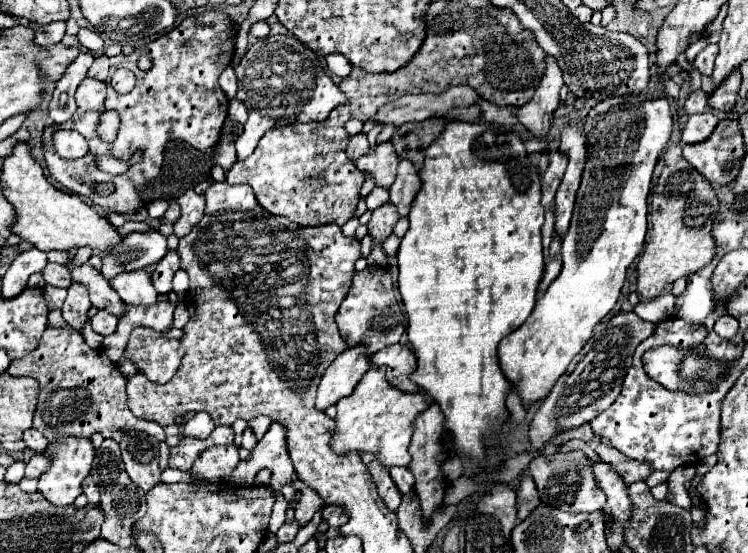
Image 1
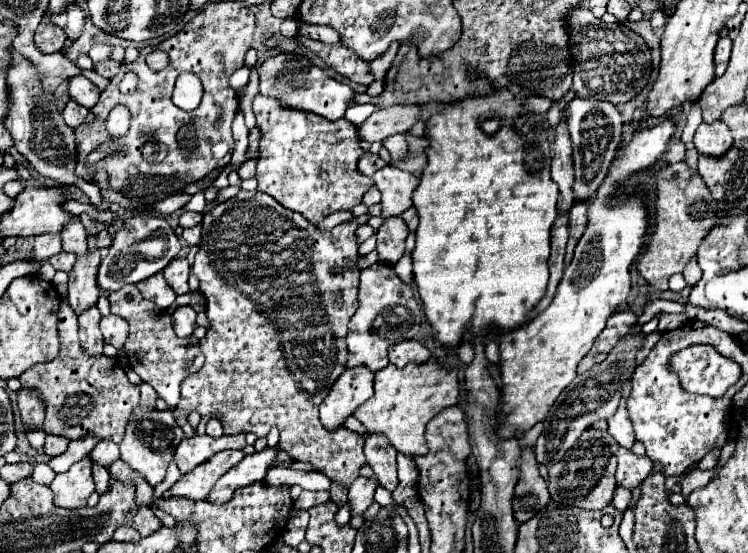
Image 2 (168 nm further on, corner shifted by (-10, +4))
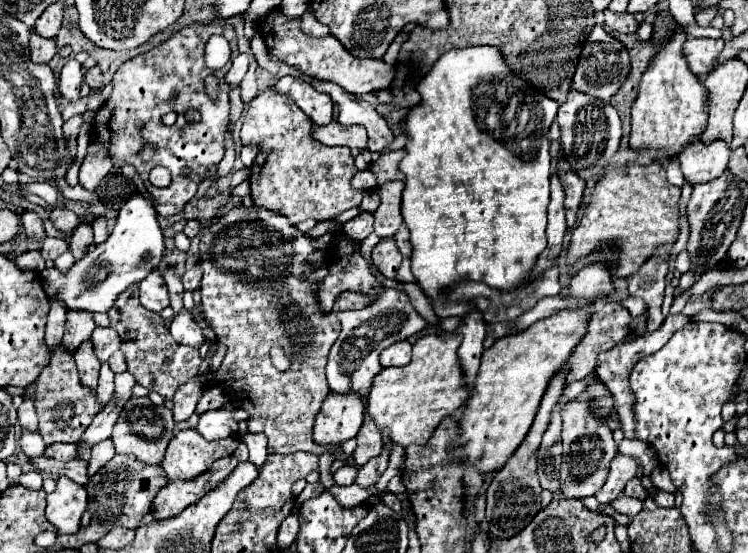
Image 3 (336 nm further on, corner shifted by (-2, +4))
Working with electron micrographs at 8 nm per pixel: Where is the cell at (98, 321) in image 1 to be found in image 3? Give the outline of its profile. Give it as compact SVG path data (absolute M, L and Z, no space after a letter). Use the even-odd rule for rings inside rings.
M96 328L92 334L92 346L98 360L106 362L120 348L120 340L114 328Z

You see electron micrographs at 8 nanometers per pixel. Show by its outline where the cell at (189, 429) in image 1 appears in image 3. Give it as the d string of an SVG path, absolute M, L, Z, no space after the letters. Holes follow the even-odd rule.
M224 404L218 410L208 410L206 414L200 416L200 422L198 422L196 430L206 440L220 440L220 438L238 434L238 422L234 418L234 406Z

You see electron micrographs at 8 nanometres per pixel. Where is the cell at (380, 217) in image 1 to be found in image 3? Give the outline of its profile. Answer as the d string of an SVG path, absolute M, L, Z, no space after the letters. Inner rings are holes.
M394 238L380 240L380 244L372 250L372 262L384 278L394 278L396 276L396 272L400 268L400 262L402 262L402 254L398 252L398 246L396 246Z

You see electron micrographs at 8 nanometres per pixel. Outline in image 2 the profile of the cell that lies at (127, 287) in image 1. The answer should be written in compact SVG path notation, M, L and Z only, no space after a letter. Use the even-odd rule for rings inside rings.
M158 272L154 276L150 276L150 280L142 280L142 284L136 284L138 290L142 292L142 296L146 300L152 300L158 304L158 308L170 308L170 304L176 300L174 290L166 284L164 276Z

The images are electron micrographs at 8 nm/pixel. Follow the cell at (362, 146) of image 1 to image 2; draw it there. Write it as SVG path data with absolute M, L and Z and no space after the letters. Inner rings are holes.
M364 152L364 156L360 158L358 162L358 170L366 176L372 176L378 168L382 168L386 162L378 156L378 154L370 154L370 152Z

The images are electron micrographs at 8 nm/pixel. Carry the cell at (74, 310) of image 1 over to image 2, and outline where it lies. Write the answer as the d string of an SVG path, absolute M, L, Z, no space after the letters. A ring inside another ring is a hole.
M98 306L90 308L88 312L82 312L78 316L78 320L80 320L80 342L92 356L102 354L104 340L102 340L102 332L98 328L100 318L102 318L102 314L100 314Z

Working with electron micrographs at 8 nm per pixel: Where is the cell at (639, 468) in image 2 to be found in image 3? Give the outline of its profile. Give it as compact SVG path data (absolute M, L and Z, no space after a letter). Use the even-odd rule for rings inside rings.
M618 454L618 456L612 460L612 464L610 464L610 474L608 474L606 484L594 494L596 500L598 500L600 504L610 504L610 502L614 502L614 500L622 494L626 482L632 480L634 476L636 476L636 462L634 462L634 458Z

